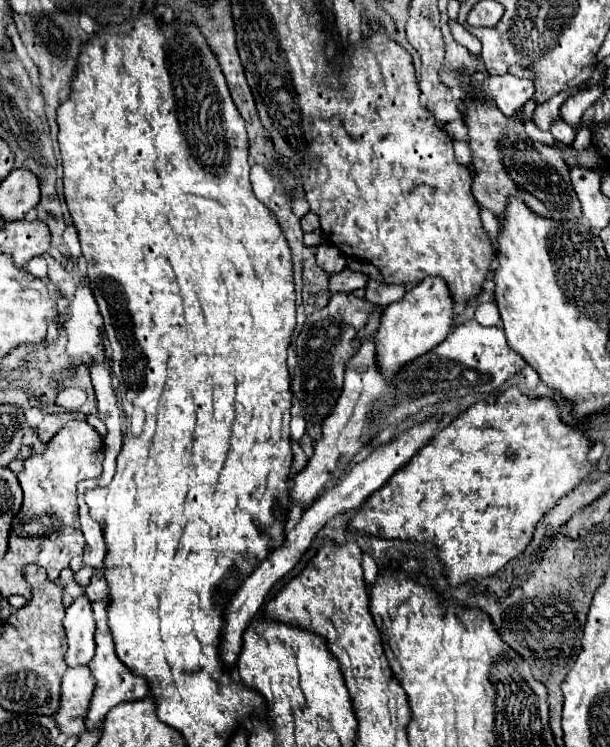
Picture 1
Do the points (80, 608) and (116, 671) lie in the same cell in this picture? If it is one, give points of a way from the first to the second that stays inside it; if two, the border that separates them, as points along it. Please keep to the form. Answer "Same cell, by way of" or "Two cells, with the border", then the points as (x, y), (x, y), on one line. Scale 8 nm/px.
Two cells, with the border (89, 666), (96, 651), (94, 640), (96, 621), (92, 612), (92, 602)

